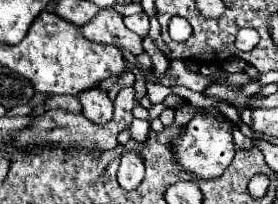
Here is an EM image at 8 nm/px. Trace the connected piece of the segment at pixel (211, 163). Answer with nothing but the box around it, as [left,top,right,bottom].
[174,114,235,178]

